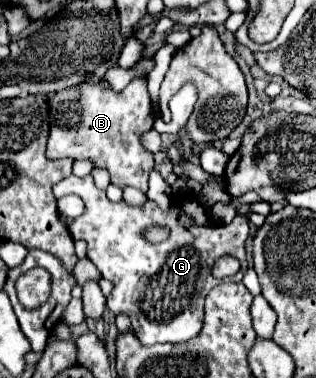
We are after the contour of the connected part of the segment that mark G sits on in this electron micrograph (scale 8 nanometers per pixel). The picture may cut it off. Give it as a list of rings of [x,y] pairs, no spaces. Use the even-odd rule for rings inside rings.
[[[91,174],[77,178],[69,176],[53,186],[53,194],[57,196],[67,196],[67,194],[77,194],[85,202],[85,212],[75,218],[69,224],[71,236],[83,238],[87,242],[87,258],[99,268],[101,276],[109,282],[113,282],[113,292],[107,296],[107,306],[113,314],[125,312],[131,318],[131,326],[141,340],[143,346],[153,346],[161,342],[187,342],[195,338],[201,332],[203,326],[203,300],[209,294],[211,288],[219,284],[217,278],[211,276],[211,268],[215,258],[223,254],[233,254],[241,262],[241,276],[237,282],[241,282],[245,270],[247,270],[247,258],[245,258],[245,240],[249,236],[249,218],[247,216],[235,216],[231,224],[211,224],[211,226],[197,226],[189,216],[181,212],[181,202],[173,204],[169,212],[163,212],[153,200],[147,200],[143,208],[133,208],[125,202],[109,202],[105,192],[99,190],[93,184]],[[149,226],[165,226],[169,230],[169,236],[161,242],[149,242],[141,234]]]

